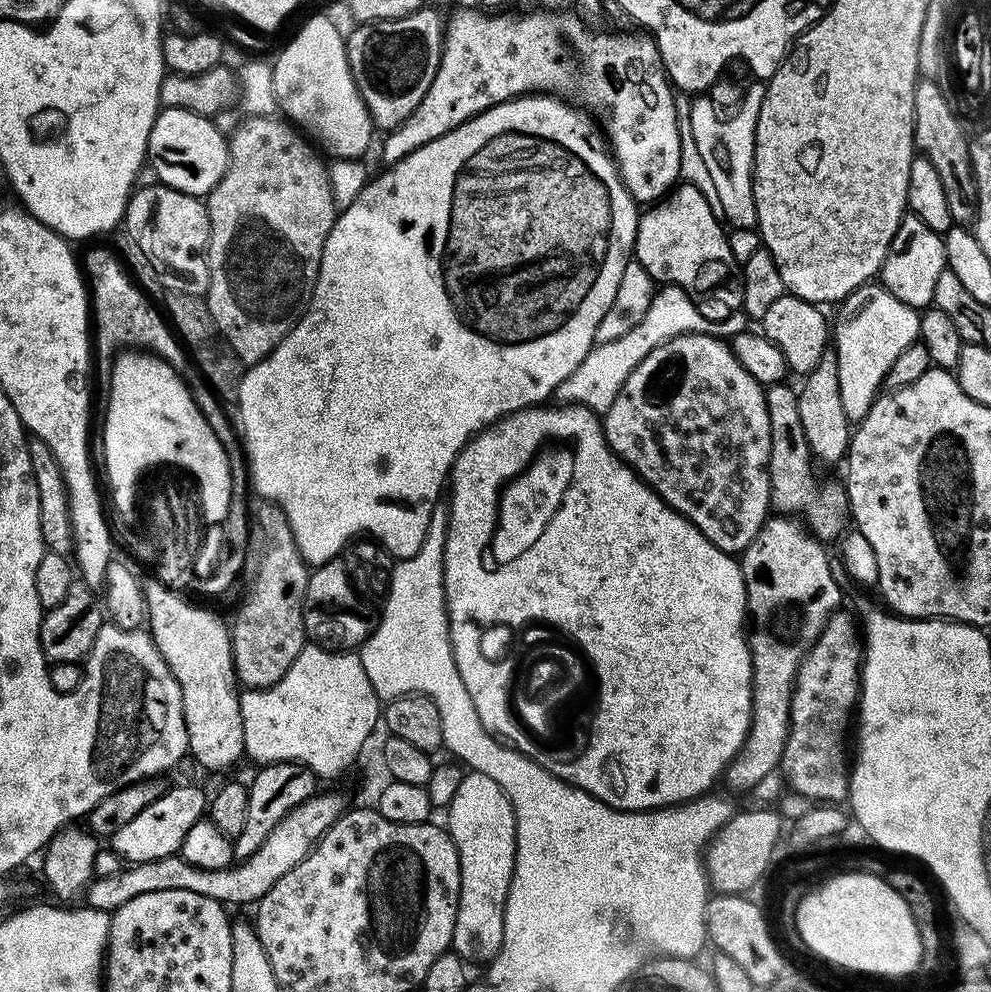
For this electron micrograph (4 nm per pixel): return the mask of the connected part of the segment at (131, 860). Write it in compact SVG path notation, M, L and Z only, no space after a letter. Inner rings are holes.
M184 784L181 788L169 787L157 800L150 802L146 810L138 810L130 822L116 829L116 833L110 837L111 851L128 864L154 862L154 858L177 855L182 846L182 838L186 838L190 826L205 819L205 816L206 792L204 796L203 790L192 784Z

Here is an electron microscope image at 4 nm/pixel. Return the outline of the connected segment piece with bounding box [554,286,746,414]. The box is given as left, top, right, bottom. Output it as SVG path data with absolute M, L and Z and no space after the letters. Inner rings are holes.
M671 286L661 287L650 302L650 310L646 310L646 318L642 318L642 322L638 322L638 326L634 326L630 334L614 342L596 344L588 351L578 370L574 370L570 378L566 378L556 387L555 399L558 398L560 404L583 404L591 412L603 414L608 411L614 398L622 390L626 378L630 378L638 362L642 362L642 358L646 358L650 350L662 346L676 336L683 336L685 332L701 332L707 336L731 338L745 331L745 328L746 317L743 311L732 312L722 321L710 320L696 307L696 303L687 292Z

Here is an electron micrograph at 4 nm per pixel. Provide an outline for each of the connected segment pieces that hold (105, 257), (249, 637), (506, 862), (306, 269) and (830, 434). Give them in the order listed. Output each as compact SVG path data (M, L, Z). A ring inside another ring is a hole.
M92 248L82 256L82 268L90 289L90 312L94 317L95 355L97 352L104 366L108 366L121 350L143 350L162 357L171 368L184 370L189 367L186 349L161 309L152 305L155 303L130 275L121 257L113 249L112 252L108 248Z
M260 498L251 505L248 560L256 560L256 565L252 568L248 593L236 612L236 621L230 624L232 661L237 681L245 689L269 688L283 678L294 658L298 658L306 646L304 595L310 571L310 565L302 558L294 542L294 534L282 506L272 500Z
M469 771L462 786L458 786L458 794L454 794L454 802L446 809L446 816L446 831L455 842L460 859L460 901L451 951L457 952L469 965L484 966L495 958L504 941L504 907L516 861L516 812L502 786L498 786L494 778L481 772Z
M275 115L248 116L238 124L228 140L226 170L206 197L210 218L208 309L221 336L245 366L267 358L308 309L322 250L338 215L325 157L287 119L276 119Z
M835 351L822 354L818 366L803 377L804 385L798 388L798 414L802 418L802 430L817 461L825 460L832 464L835 460L843 461L848 454L848 441L852 439L853 425L846 418L842 406L842 389L838 386L838 366Z

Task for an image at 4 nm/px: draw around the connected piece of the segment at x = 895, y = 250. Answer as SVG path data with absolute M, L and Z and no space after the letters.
M906 214L898 226L898 234L894 234L890 242L890 250L886 254L878 276L884 288L890 290L890 294L894 294L898 302L923 310L932 304L934 285L938 283L942 270L947 266L943 235L930 230L930 226L922 222L922 218Z

